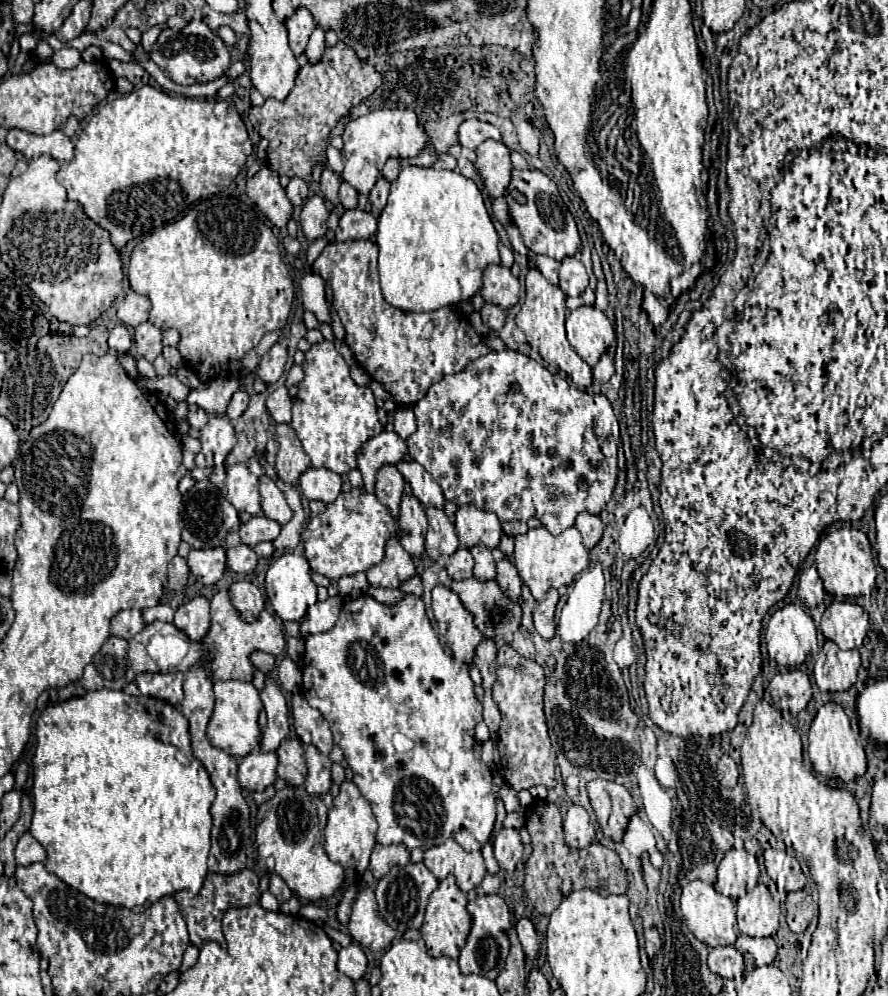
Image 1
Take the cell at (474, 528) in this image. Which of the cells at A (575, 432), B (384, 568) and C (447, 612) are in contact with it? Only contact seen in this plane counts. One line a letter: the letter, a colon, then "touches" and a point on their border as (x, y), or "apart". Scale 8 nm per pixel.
A: touches (482, 509)
B: apart
C: apart

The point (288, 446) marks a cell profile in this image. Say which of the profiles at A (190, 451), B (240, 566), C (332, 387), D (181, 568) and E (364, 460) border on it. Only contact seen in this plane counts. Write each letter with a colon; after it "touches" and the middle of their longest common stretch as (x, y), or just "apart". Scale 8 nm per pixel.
A: apart
B: apart
C: touches (301, 444)
D: apart
E: apart

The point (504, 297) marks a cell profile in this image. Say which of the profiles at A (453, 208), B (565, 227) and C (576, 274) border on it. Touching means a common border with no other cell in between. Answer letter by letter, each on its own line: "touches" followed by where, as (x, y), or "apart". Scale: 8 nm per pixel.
A: touches (482, 274)
B: apart
C: apart

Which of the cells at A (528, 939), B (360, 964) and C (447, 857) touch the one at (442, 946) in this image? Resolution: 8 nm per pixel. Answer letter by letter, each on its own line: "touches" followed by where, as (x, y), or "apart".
A: apart
B: apart
C: touches (456, 883)

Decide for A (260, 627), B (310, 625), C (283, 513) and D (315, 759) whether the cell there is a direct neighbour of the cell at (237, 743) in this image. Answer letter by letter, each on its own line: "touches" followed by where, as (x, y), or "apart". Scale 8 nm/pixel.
A: touches (232, 678)
B: apart
C: apart
D: apart

